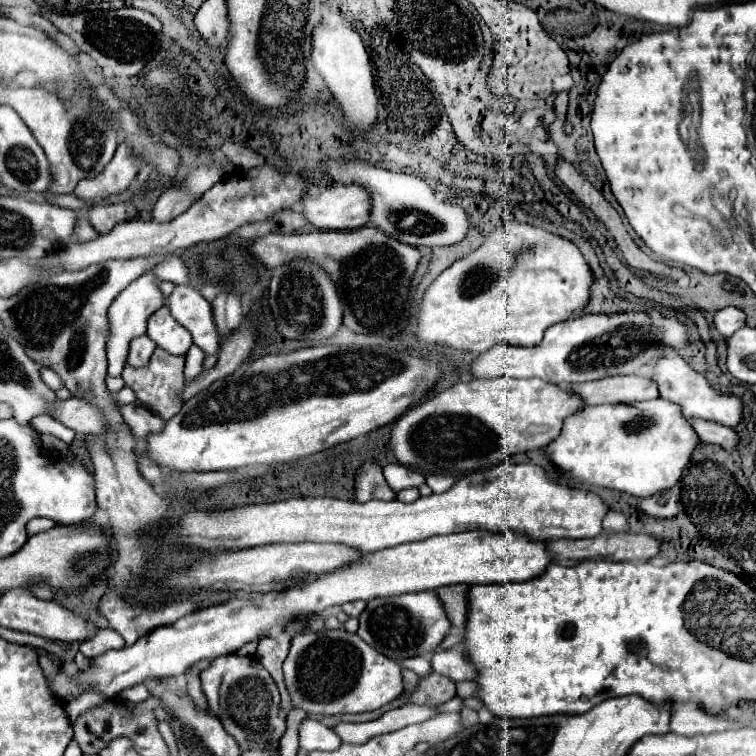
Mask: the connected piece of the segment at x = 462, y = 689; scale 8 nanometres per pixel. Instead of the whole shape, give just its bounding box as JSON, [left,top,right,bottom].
[458,681,478,699]

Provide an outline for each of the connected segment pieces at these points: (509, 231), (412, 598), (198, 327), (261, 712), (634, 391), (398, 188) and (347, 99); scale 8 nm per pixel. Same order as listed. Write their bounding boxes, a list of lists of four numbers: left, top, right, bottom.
[[418,219,592,353],[358,591,452,663],[166,285,220,355],[200,657,286,751],[570,377,660,405],[328,161,468,247],[312,21,378,129]]

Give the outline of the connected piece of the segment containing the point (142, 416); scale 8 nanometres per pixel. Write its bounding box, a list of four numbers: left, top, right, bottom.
[118,403,164,439]

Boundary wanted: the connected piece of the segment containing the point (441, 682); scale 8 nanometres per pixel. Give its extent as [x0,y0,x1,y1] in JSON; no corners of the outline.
[412,673,456,703]

